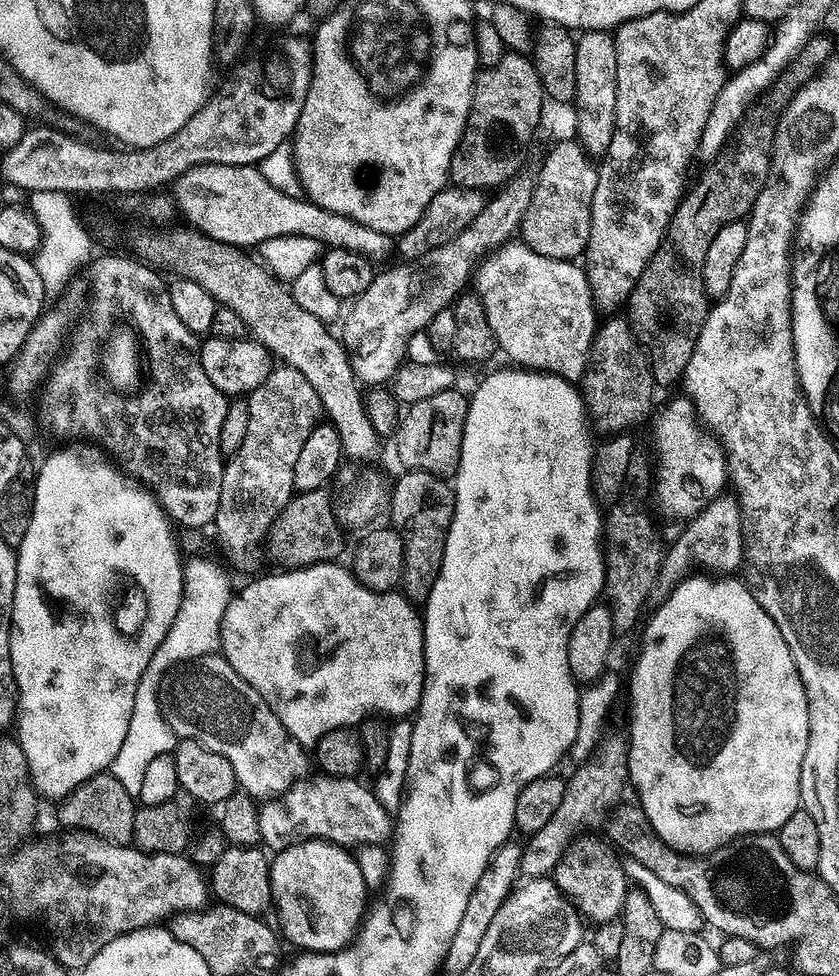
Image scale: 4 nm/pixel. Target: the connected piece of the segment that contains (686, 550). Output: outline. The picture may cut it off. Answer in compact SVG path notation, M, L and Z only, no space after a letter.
M721 494L712 500L697 515L683 525L680 537L669 547L664 554L664 562L660 566L659 583L676 586L680 584L693 570L703 570L708 574L736 574L741 571L744 562L744 549L746 547L746 532L742 527L740 518L740 505L737 504L735 495Z

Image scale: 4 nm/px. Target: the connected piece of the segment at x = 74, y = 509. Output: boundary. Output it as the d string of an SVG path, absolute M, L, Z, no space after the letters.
M62 452L46 457L44 465L40 468L40 473L34 476L34 506L32 507L32 517L30 518L30 530L26 530L26 538L22 538L22 542L16 552L16 585L14 586L14 602L12 603L12 633L10 634L10 662L12 663L12 673L16 679L17 691L14 729L16 728L17 733L15 732L15 735L19 739L22 754L26 754L28 777L32 780L32 787L36 789L43 799L45 796L46 799L53 800L53 802L63 800L78 786L82 786L82 782L86 782L91 776L96 776L102 771L111 769L114 758L118 754L118 750L122 748L123 740L126 739L126 729L130 727L130 714L134 714L134 694L138 694L138 682L142 678L146 666L150 666L150 658L154 658L154 650L158 650L158 646L162 646L162 638L166 638L170 626L174 626L174 614L178 614L178 606L182 602L184 564L182 559L180 560L180 548L176 545L176 536L172 533L173 525L168 519L168 513L161 508L158 501L156 501L156 497L147 488L129 478L120 471L119 467L113 466L111 463L108 464L102 464L98 460L87 460L86 457L79 456L76 452Z

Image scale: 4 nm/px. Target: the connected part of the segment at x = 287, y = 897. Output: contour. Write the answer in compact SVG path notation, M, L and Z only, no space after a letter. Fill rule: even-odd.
M317 838L297 840L289 848L275 853L271 857L270 867L272 903L274 913L276 912L277 918L280 919L279 931L282 936L284 931L285 938L300 947L297 949L312 952L339 951L352 943L366 915L370 890L364 885L362 870L358 870L355 855L345 845Z

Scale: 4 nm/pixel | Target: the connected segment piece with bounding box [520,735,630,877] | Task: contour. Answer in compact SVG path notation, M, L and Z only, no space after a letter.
M605 735L597 749L579 765L580 768L572 777L567 777L566 787L562 794L562 803L550 822L542 826L542 830L531 833L527 837L528 845L523 845L520 853L520 867L525 877L545 877L555 869L556 864L564 857L565 850L572 843L580 828L603 804L612 806L621 799L624 787L629 787L628 779L628 747L627 739L619 740L616 736Z

